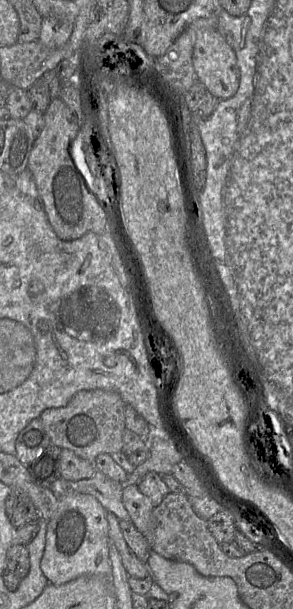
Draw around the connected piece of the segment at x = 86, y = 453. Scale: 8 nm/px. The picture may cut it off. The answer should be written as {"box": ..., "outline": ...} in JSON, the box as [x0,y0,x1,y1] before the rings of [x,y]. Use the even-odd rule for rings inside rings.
{"box":[40,389,126,462],"outline":[[[93,389],[77,392],[64,407],[44,410],[40,419],[51,443],[73,451],[77,456],[94,462],[101,453],[122,451],[126,404],[117,392]]]}

